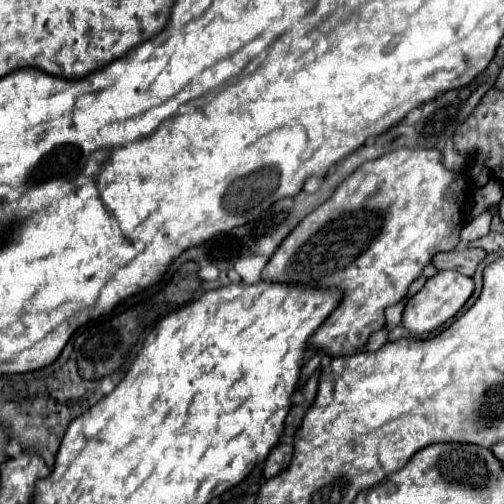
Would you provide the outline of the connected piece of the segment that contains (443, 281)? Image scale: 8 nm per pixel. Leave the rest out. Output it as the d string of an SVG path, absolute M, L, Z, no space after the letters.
M439 271L435 277L427 279L427 283L423 285L423 289L417 295L413 295L409 299L409 303L403 311L403 327L415 337L435 331L437 327L441 327L443 323L447 323L449 319L453 319L457 315L457 311L467 303L467 299L473 295L473 291L475 291L473 277L465 277L457 271Z

